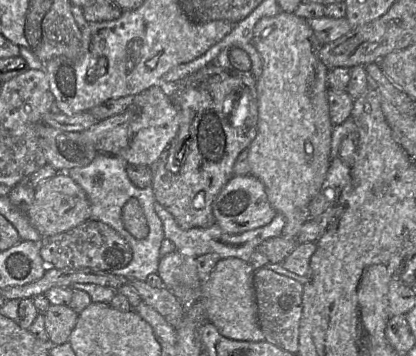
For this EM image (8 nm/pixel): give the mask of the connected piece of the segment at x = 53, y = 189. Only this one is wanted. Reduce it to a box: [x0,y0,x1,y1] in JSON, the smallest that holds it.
[21,173,91,238]

